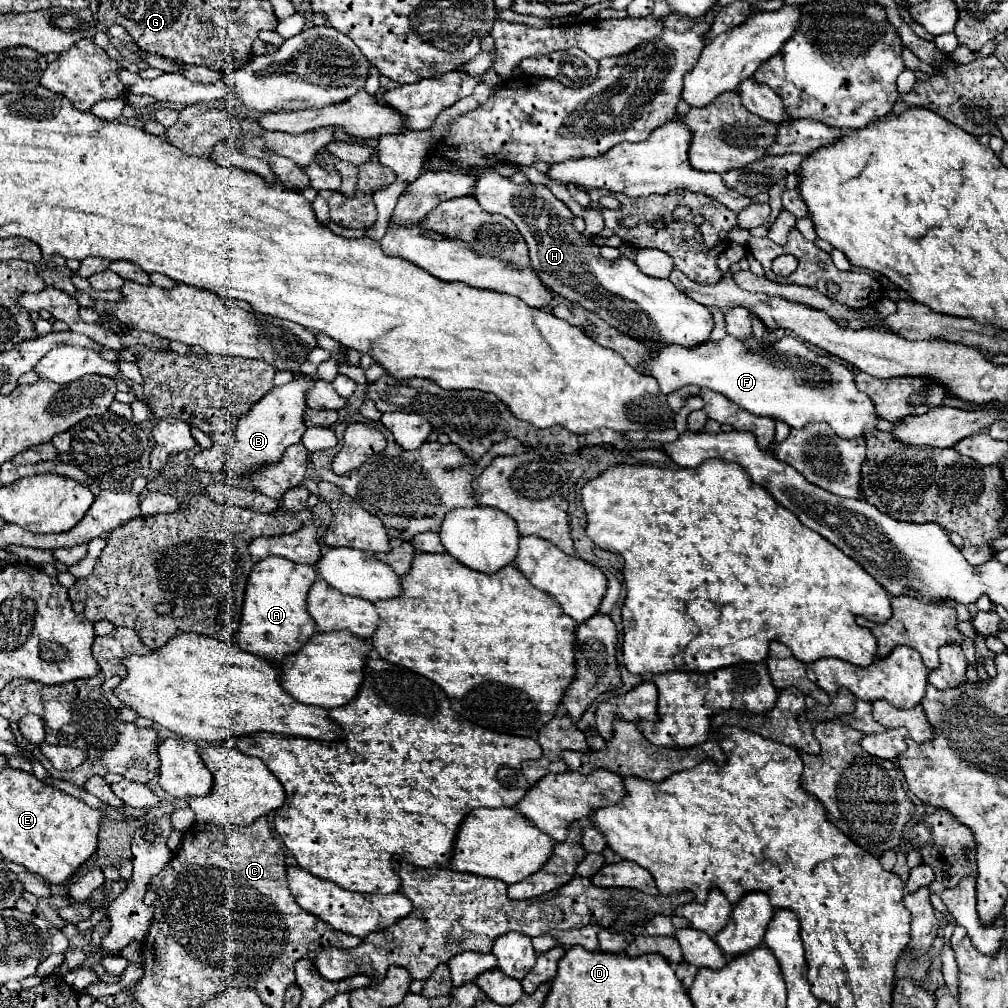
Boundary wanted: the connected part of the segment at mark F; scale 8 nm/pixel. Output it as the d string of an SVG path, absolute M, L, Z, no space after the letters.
M726 335L720 341L706 341L696 349L664 345L646 359L646 367L666 395L688 385L712 389L754 415L772 417L796 429L808 423L828 423L840 439L850 441L866 437L866 431L878 427L876 405L872 405L866 393L856 389L854 369L814 353L790 335L778 341L756 339L754 335L740 341Z

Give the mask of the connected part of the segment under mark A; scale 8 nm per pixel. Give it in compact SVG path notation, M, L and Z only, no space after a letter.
M266 557L252 567L244 593L242 621L238 629L238 647L266 657L268 661L284 661L286 655L296 653L308 637L316 633L316 625L306 611L306 593L316 581L316 571L312 565L294 563L280 557Z

